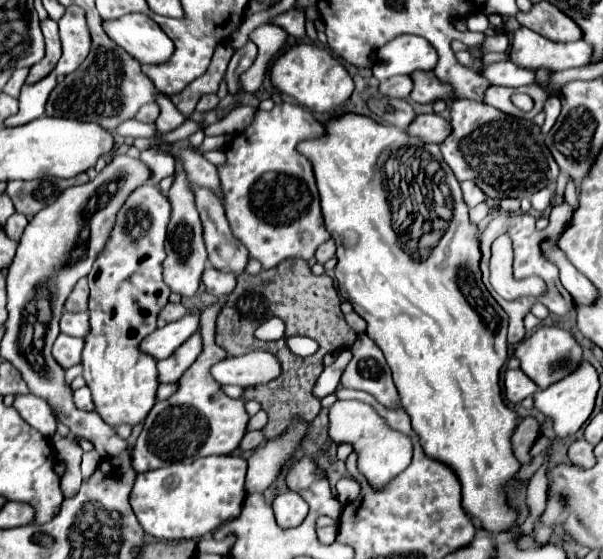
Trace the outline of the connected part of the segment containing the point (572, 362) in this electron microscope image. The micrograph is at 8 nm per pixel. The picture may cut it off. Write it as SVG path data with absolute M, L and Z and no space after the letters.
M543 326L539 328L533 336L525 338L517 350L515 356L521 360L521 370L543 390L559 380L563 380L565 376L569 376L571 372L575 372L581 362L583 362L583 352L581 346L577 344L575 336L559 326Z

